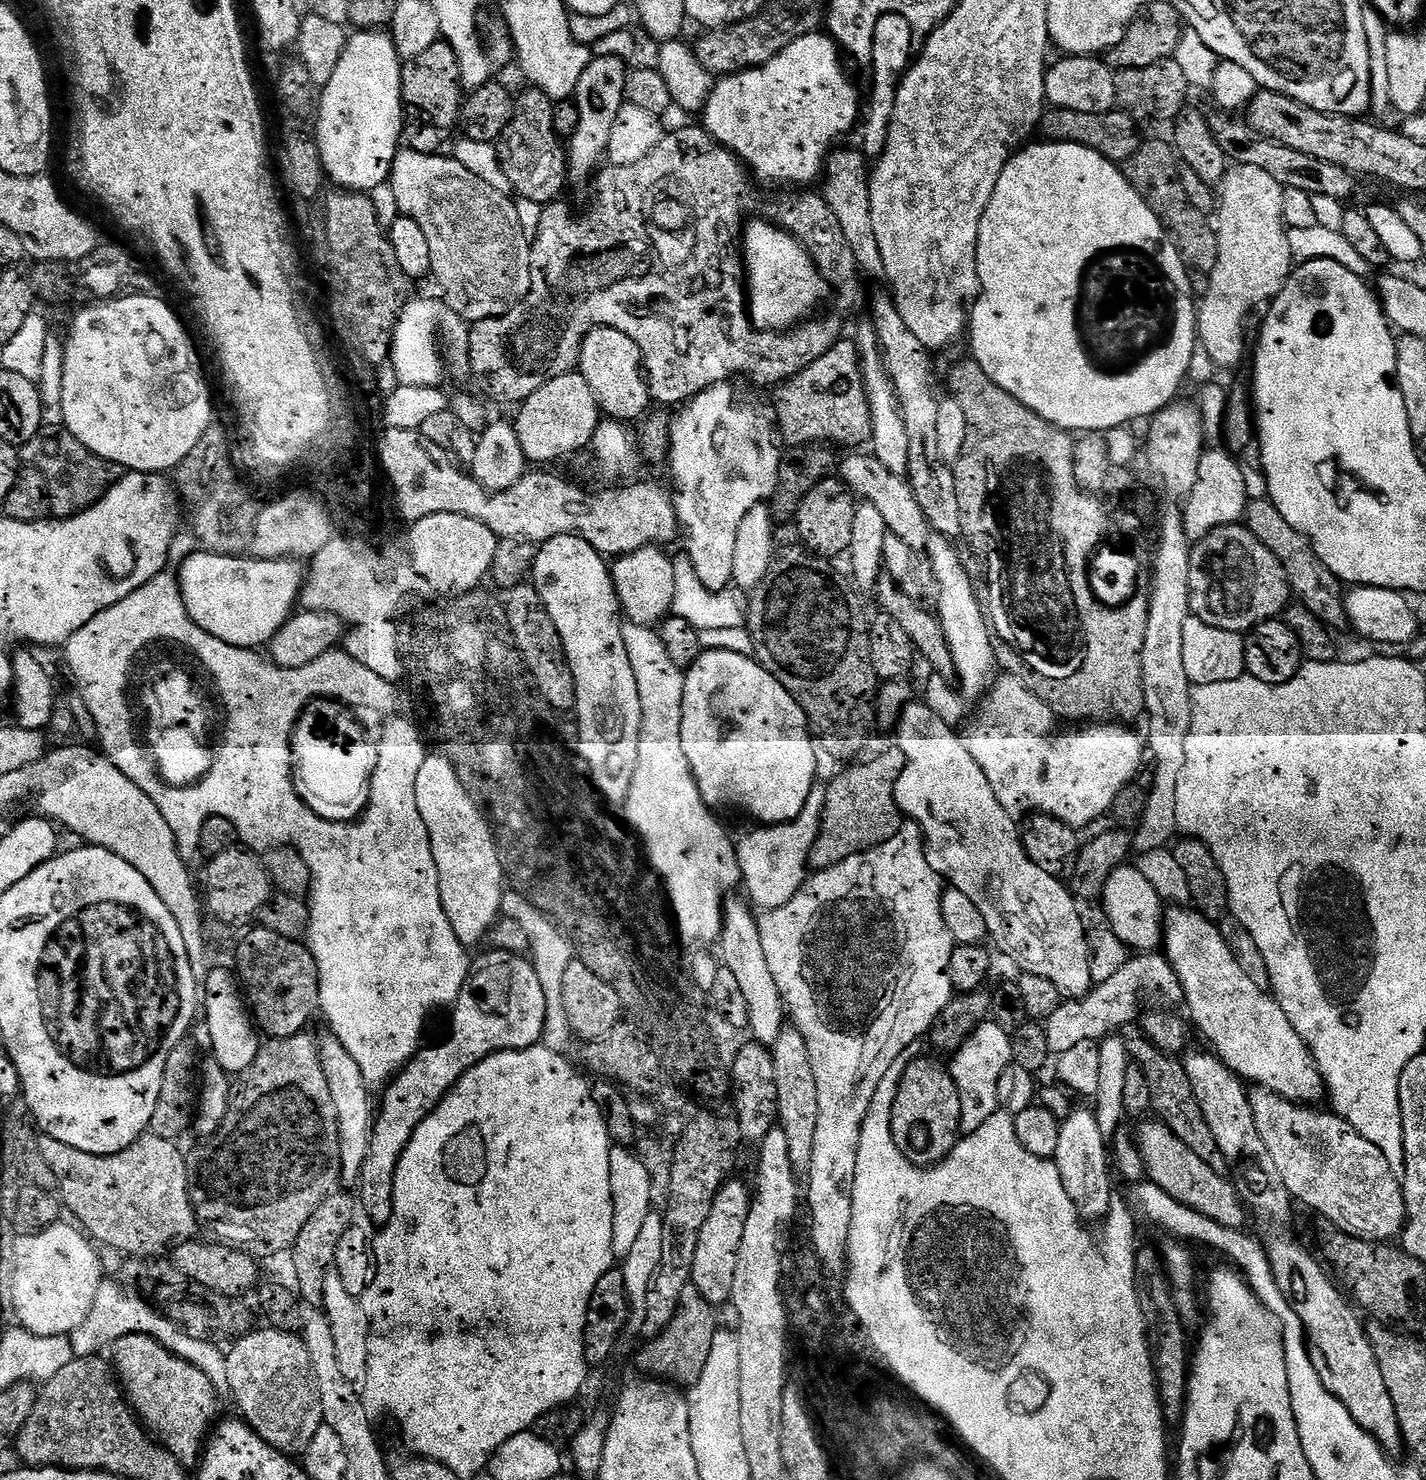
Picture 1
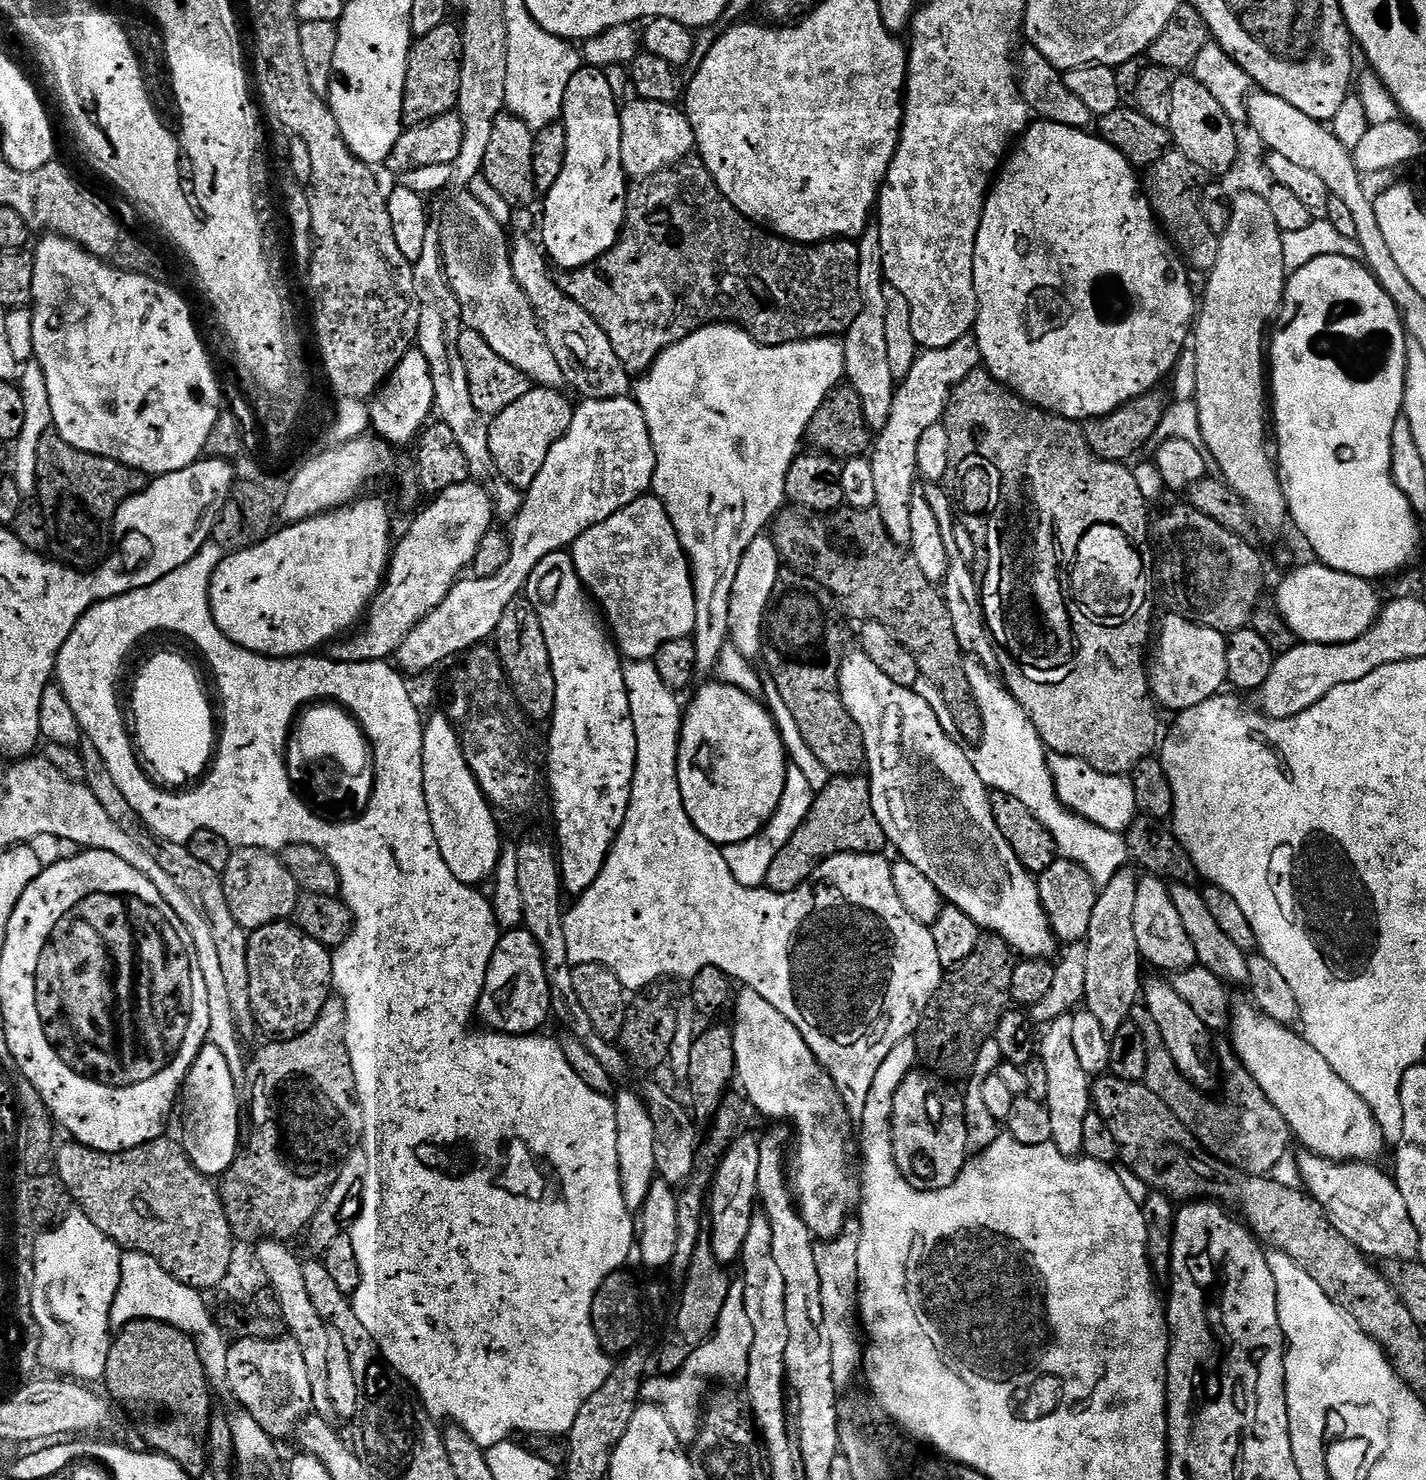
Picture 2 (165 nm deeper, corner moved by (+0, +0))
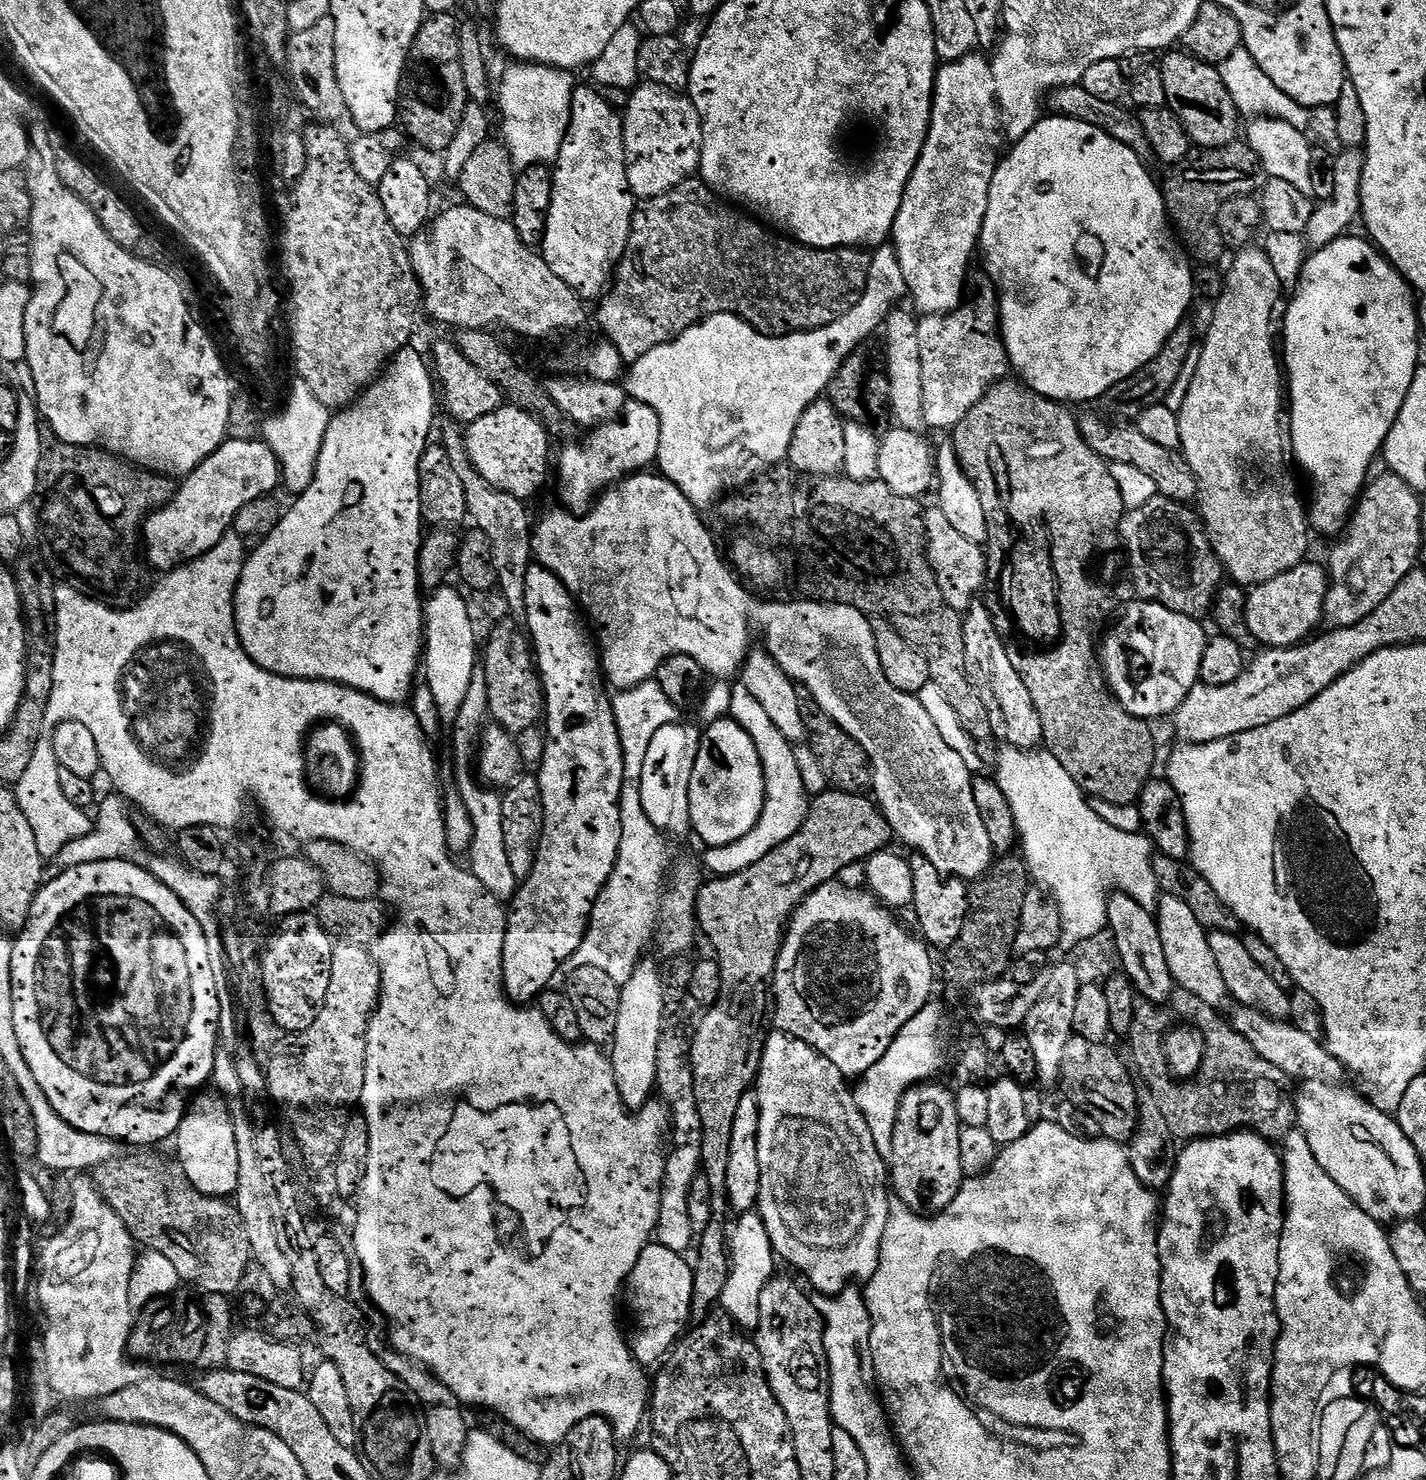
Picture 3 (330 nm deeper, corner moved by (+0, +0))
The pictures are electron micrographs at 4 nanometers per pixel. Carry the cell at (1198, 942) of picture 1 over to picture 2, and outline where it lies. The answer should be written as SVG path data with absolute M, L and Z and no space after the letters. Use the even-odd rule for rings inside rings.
M1255 1006L1240 1008L1237 1012L1235 1009L1230 1016L1232 1048L1236 1051L1237 1058L1252 1075L1249 1076L1251 1083L1256 1084L1262 1094L1266 1094L1266 1098L1274 1102L1274 1106L1278 1106L1278 1114L1286 1118L1292 1128L1293 1137L1299 1143L1301 1140L1307 1151L1313 1152L1315 1156L1324 1156L1328 1160L1375 1161L1375 1156L1386 1148L1386 1141L1370 1106L1366 1106L1366 1102L1362 1102L1362 1098L1358 1098L1358 1094L1354 1094L1354 1090L1350 1090L1350 1086L1346 1086L1346 1082L1342 1082L1342 1078L1334 1074L1334 1066L1330 1066L1330 1062L1326 1062L1326 1058L1322 1058L1322 1054L1318 1054L1318 1050L1314 1050L1314 1046L1310 1046L1310 1042L1305 1040L1299 1031L1292 1031L1296 1030L1287 1024L1274 1022L1274 1018L1270 1018Z

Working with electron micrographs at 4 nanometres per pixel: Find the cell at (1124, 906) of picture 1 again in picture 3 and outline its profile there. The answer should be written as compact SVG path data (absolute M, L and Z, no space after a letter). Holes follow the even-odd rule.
M1161 895L1154 909L1158 935L1162 937L1162 951L1166 954L1166 966L1170 966L1172 979L1187 995L1202 998L1210 1007L1219 1009L1223 1000L1229 999L1226 982L1222 982L1222 974L1214 962L1214 954L1210 951L1208 932L1194 918L1190 906L1173 896Z

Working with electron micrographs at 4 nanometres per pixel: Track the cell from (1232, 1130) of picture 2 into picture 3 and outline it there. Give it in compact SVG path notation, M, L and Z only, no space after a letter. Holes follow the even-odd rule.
M1176 994L1170 1001L1170 1008L1180 1016L1192 1016L1191 1027L1200 1032L1204 1039L1204 1057L1192 1079L1176 1079L1169 1071L1164 1057L1166 1026L1160 1017L1161 1009L1149 1000L1141 999L1137 1003L1133 1028L1127 1034L1126 1043L1132 1051L1131 1067L1137 1077L1140 1075L1144 1079L1143 1087L1154 1094L1154 1102L1158 1102L1158 1110L1162 1110L1162 1118L1166 1118L1166 1126L1173 1138L1180 1142L1191 1142L1205 1140L1208 1136L1225 1136L1231 1132L1247 1130L1257 1132L1264 1140L1283 1142L1297 1127L1294 1084L1289 1076L1278 1070L1274 1062L1266 1062L1266 1058L1262 1058L1262 1054L1258 1054L1258 1050L1254 1050L1254 1046L1250 1046L1250 1042L1246 1042L1246 1038L1242 1038L1242 1034L1238 1034L1238 1030L1234 1030L1225 1017L1223 1020L1217 1009L1202 1002L1202 998Z

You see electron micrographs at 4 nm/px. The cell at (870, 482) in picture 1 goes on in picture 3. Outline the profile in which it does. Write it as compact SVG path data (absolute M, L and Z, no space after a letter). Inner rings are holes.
M938 506L929 507L925 511L927 526L928 561L934 570L935 580L938 582L946 604L958 613L964 613L977 599L976 594L988 578L987 555L983 547L958 533L946 514Z

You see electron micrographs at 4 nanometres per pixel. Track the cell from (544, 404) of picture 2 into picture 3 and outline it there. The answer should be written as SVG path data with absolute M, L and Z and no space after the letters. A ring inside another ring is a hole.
M502 406L486 418L467 425L464 445L468 460L478 470L478 474L500 492L528 502L544 484L548 472L548 444L550 437L536 417L526 410Z

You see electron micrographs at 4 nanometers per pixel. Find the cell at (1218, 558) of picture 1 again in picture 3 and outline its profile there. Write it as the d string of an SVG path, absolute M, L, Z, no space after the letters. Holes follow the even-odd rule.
M1157 495L1140 509L1129 511L1119 521L1119 528L1128 551L1126 568L1132 571L1132 584L1139 599L1151 600L1166 606L1166 610L1174 610L1174 614L1193 618L1204 618L1211 613L1226 573L1204 533L1203 520L1191 507Z

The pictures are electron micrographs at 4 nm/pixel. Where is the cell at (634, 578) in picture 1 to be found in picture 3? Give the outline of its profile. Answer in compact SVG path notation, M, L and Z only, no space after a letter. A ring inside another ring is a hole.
M637 474L628 477L627 480L620 481L619 484L607 489L592 505L587 514L577 514L567 510L560 512L548 512L540 521L535 521L532 534L532 555L535 563L541 564L546 570L550 570L570 590L570 594L576 599L577 605L582 609L591 631L594 633L595 643L598 645L600 654L600 666L602 675L613 689L623 690L633 688L642 682L655 677L658 666L666 658L674 654L686 654L702 666L709 677L717 676L720 680L728 680L732 675L739 673L744 667L744 660L747 658L750 645L748 645L748 624L753 624L756 628L764 631L764 644L769 656L774 658L774 662L780 667L788 679L801 689L808 688L811 703L819 706L835 724L850 738L854 738L866 750L868 763L872 766L871 791L876 791L874 795L875 803L883 812L888 825L892 828L895 839L901 840L904 844L909 844L912 850L919 855L930 858L930 863L934 865L934 870L938 870L946 878L955 878L965 882L975 882L982 876L987 876L988 869L994 863L994 853L990 834L986 834L986 826L982 826L982 816L978 814L978 806L974 803L972 793L972 781L974 772L968 769L968 764L960 755L960 748L951 749L946 744L942 734L938 732L938 727L934 726L934 721L930 714L923 709L922 702L916 696L906 694L902 690L894 690L890 682L886 682L886 674L882 674L882 662L878 662L878 650L874 646L874 634L872 633L872 620L865 616L856 608L842 606L841 604L826 604L817 602L812 598L804 600L792 600L789 604L758 604L749 594L749 589L738 579L737 573L720 557L720 552L716 549L716 540L708 533L708 528L704 525L701 513L689 502L686 494L674 486L666 477L653 474Z

